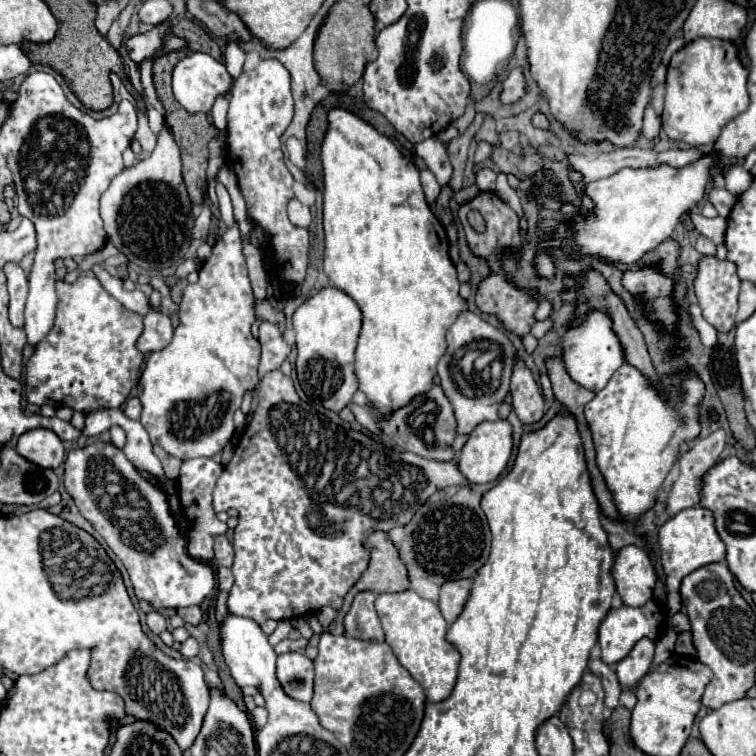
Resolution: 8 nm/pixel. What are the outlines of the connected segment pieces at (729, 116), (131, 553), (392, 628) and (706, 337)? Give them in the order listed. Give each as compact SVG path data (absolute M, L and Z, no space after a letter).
M696 39L682 47L668 65L668 77L666 77L666 103L662 113L662 129L672 141L684 141L690 147L704 147L712 145L722 127L738 117L748 107L748 91L746 91L748 71L738 61L736 47L730 41L720 39Z
M94 441L86 447L72 449L64 463L64 487L66 493L74 499L82 517L94 525L94 529L104 537L114 555L120 557L120 561L124 563L138 599L148 601L156 609L160 607L178 609L200 605L202 599L214 591L216 587L214 569L208 563L196 561L186 553L186 539L178 533L178 527L168 511L166 493L156 485L152 485L150 481L146 481L118 447L114 447L112 443Z
M414 591L404 593L382 593L376 599L376 611L382 621L386 643L392 647L398 661L412 673L412 677L424 687L430 703L448 699L454 689L460 653L446 641L448 625L434 601L422 599Z
M690 305L690 307L688 307L688 313L690 313L690 321L692 321L694 329L696 329L698 335L700 335L702 345L704 345L704 347L714 347L714 345L718 343L718 339L716 339L716 329L704 321L704 317L702 317L702 313L700 313L700 307L698 307L698 305Z

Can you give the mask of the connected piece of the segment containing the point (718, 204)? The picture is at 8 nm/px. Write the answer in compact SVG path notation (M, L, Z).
M716 187L708 193L708 199L716 207L720 217L728 217L728 213L732 211L732 205L736 203L736 197L732 193L728 193L726 189L716 189Z

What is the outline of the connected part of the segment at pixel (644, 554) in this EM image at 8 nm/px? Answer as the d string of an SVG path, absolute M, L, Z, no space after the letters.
M628 545L616 555L612 577L624 605L630 607L646 605L652 599L652 591L658 579L648 551L636 545Z

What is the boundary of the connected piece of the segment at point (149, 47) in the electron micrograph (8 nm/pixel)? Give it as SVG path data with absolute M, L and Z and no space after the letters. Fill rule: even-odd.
M168 21L166 23L160 23L156 25L152 31L148 33L138 33L134 37L130 37L126 41L126 49L130 53L130 57L140 63L144 57L154 57L154 53L160 49L160 41L162 37L170 31L170 25Z

